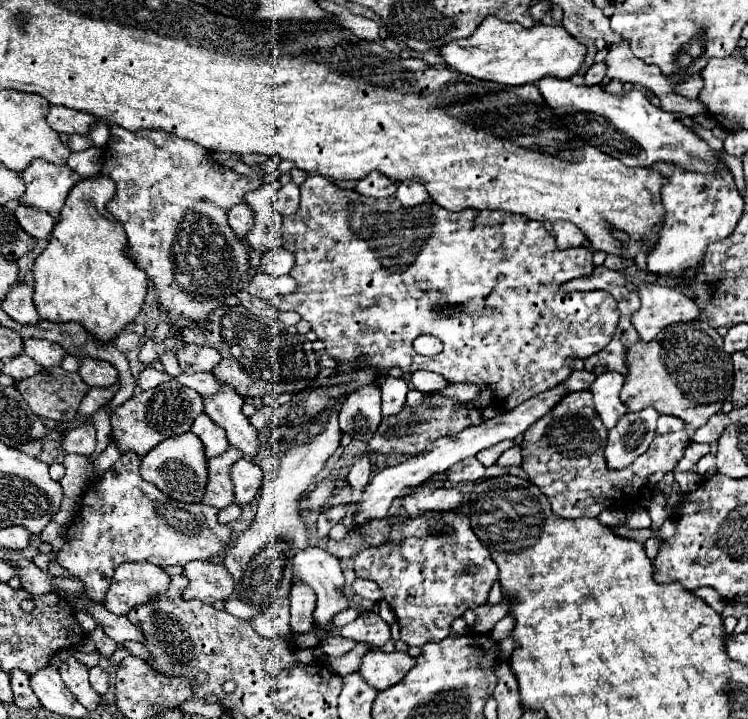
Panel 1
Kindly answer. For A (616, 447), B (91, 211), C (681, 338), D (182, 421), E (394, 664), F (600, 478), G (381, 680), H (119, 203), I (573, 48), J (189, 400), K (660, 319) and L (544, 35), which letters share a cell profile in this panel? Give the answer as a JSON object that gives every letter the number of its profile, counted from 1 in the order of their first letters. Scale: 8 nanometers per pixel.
{"A":1,"B":2,"C":3,"D":4,"E":5,"F":6,"G":5,"H":7,"I":8,"J":4,"K":9,"L":8}

